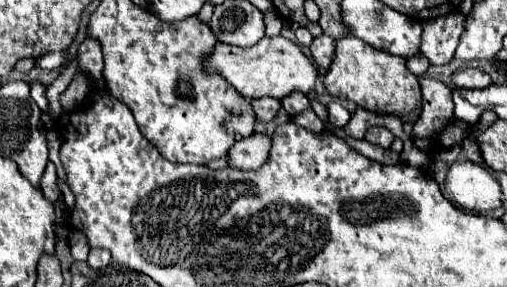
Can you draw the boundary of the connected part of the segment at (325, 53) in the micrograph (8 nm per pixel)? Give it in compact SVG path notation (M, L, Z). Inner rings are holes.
M328 35L314 37L314 41L310 45L310 51L312 51L312 59L316 61L316 65L326 71L332 65L332 59L334 59L336 39L334 37L328 37Z

